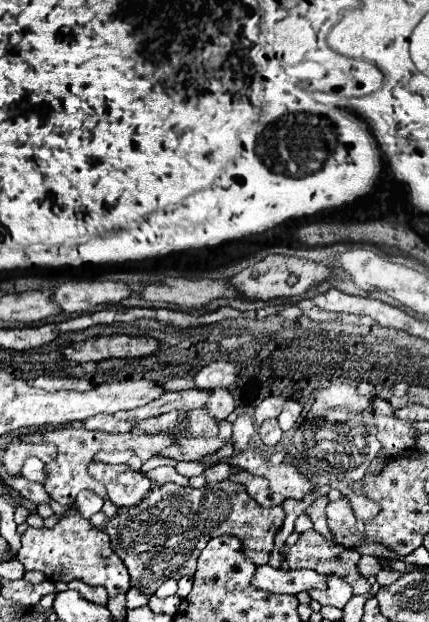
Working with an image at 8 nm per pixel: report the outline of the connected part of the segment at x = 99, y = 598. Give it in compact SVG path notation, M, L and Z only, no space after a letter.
M71 580L67 586L79 590L81 596L83 596L85 600L89 600L89 602L107 604L107 592L105 592L105 588L101 588L101 586L87 586L87 584L81 582L81 580Z

